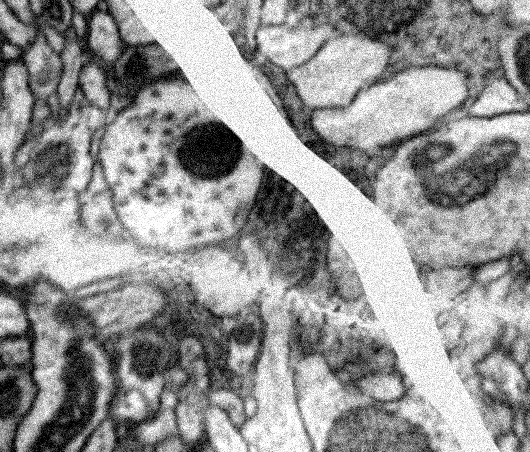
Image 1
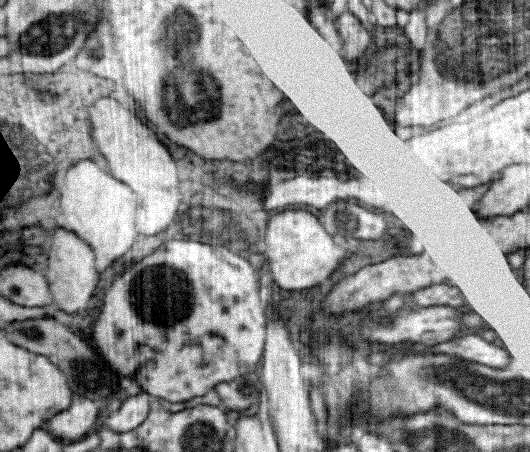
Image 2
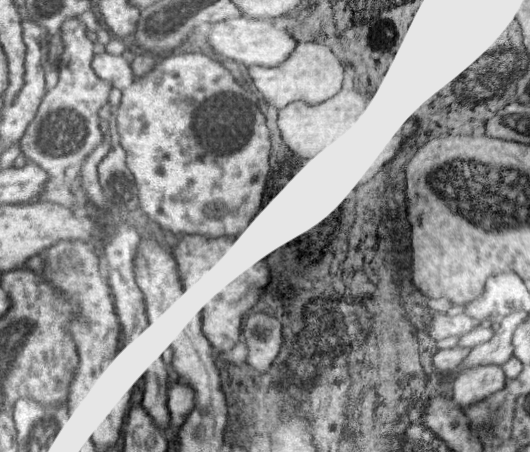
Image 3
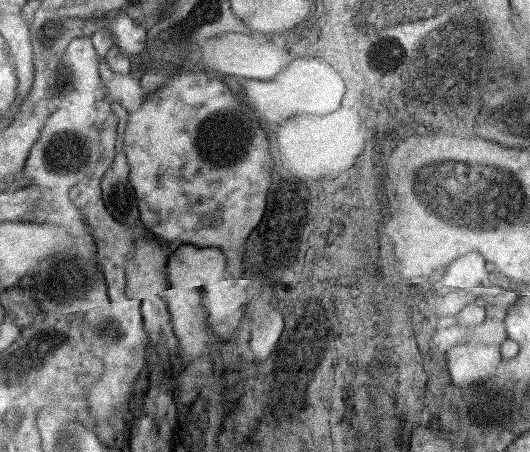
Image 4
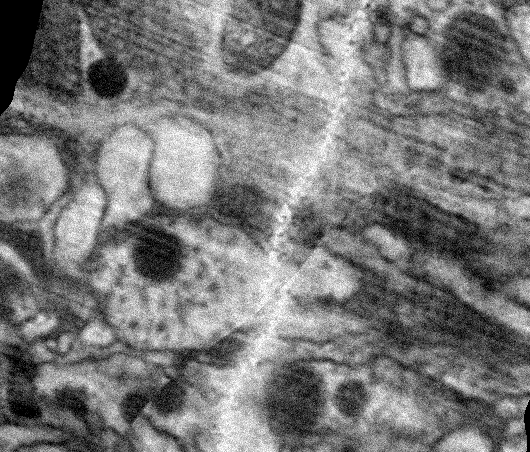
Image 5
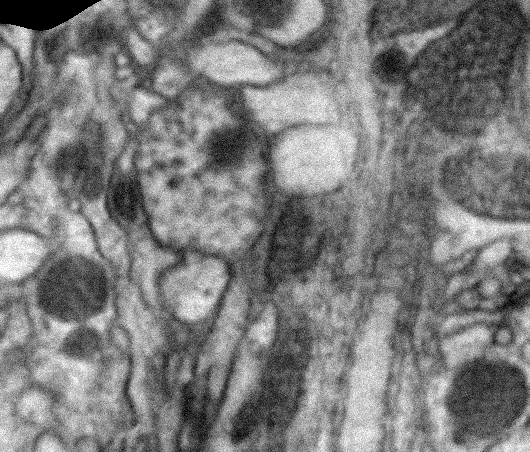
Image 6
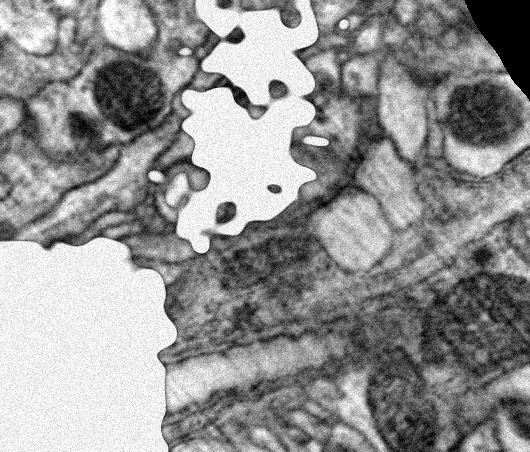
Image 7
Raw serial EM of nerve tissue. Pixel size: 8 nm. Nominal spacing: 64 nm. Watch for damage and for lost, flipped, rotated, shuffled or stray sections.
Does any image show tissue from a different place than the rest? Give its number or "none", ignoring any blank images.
none

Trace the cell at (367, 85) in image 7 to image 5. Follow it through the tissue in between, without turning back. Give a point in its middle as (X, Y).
(84, 304)

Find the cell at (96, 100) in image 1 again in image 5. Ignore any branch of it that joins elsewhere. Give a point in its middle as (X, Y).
(97, 332)

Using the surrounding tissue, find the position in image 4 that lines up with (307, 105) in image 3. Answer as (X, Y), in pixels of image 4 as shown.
(309, 120)

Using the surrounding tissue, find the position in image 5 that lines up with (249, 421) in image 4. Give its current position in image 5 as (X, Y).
(467, 276)

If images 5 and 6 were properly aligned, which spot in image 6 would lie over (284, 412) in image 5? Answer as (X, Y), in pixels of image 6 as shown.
(57, 280)

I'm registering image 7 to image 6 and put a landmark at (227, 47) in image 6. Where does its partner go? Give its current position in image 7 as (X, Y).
(415, 106)

